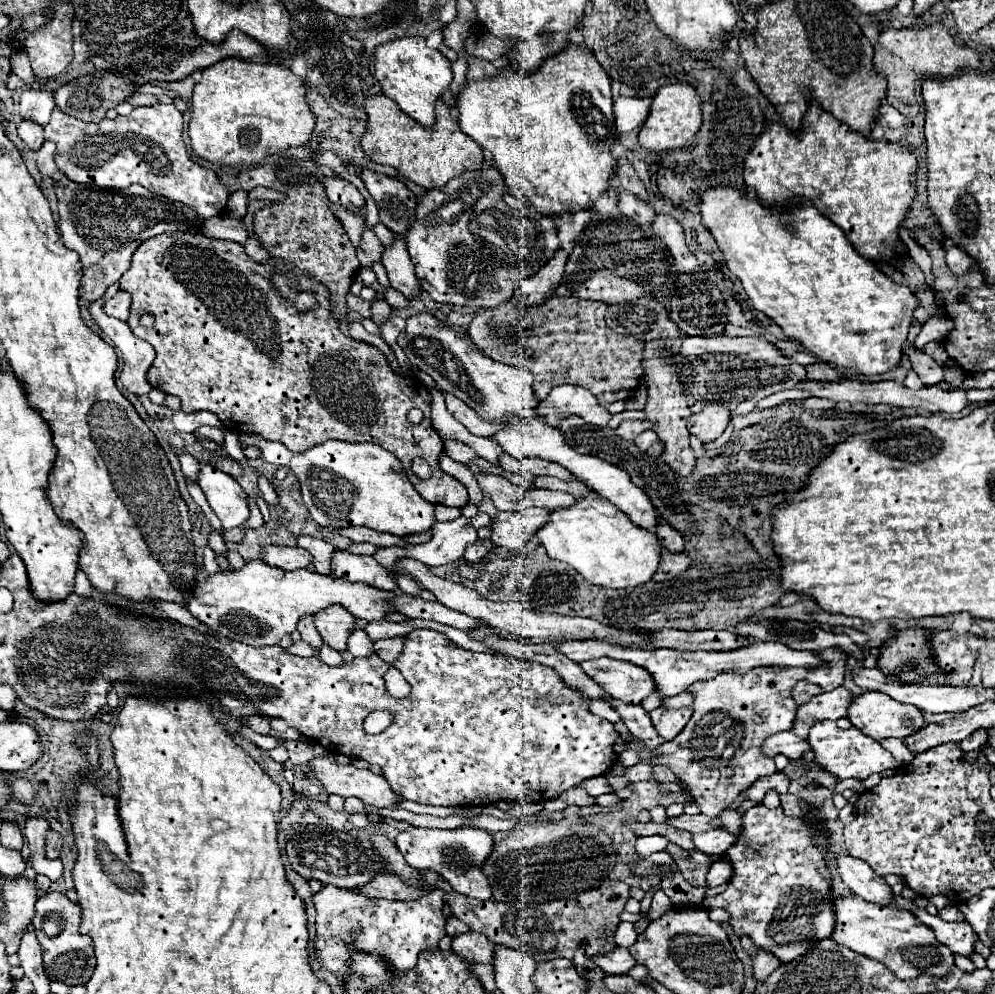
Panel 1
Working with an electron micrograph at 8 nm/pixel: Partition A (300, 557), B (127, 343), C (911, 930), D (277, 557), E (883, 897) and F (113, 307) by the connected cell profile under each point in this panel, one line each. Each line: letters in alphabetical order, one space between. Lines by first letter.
A D
B
C
E
F

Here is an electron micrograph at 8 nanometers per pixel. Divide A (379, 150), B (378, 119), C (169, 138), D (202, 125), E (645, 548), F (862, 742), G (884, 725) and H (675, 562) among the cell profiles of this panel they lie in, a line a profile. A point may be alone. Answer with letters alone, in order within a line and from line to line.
A B
C
D
E
F
G
H

